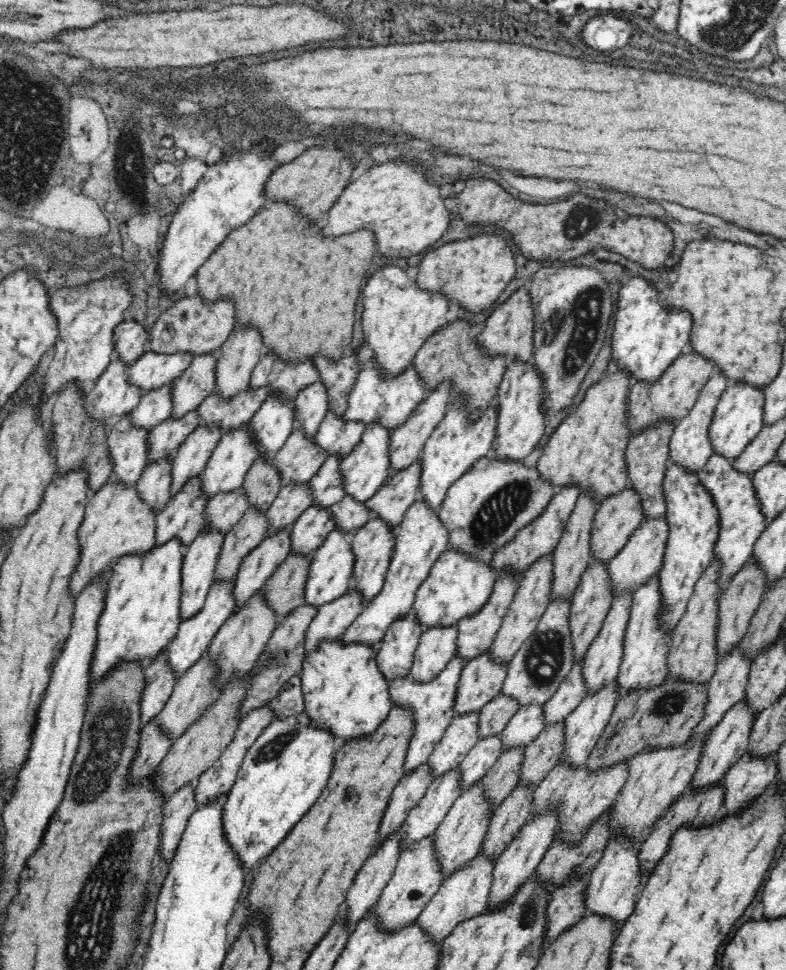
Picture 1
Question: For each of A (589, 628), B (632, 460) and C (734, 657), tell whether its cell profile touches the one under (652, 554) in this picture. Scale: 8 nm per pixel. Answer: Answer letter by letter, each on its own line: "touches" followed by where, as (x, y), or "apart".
A: touches (609, 583)
B: touches (654, 520)
C: apart

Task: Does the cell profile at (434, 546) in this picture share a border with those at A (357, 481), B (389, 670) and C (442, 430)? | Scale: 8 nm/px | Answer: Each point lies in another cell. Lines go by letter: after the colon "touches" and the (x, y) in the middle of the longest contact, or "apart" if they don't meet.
A: apart
B: touches (389, 627)
C: touches (426, 506)

